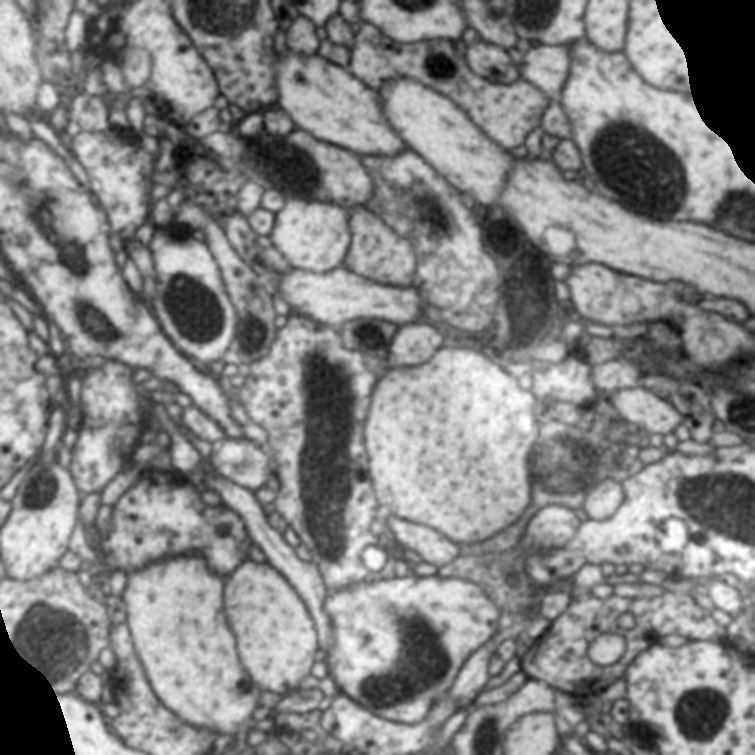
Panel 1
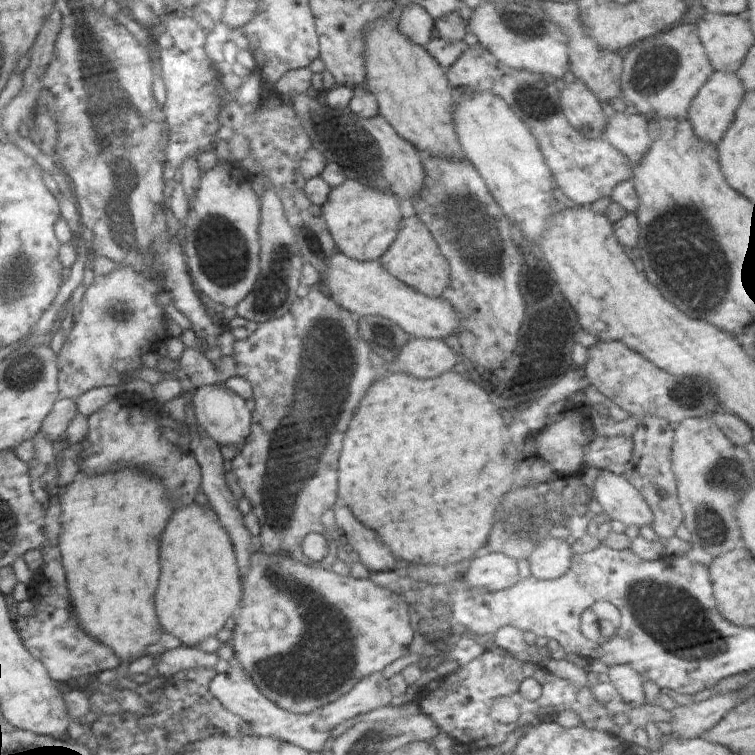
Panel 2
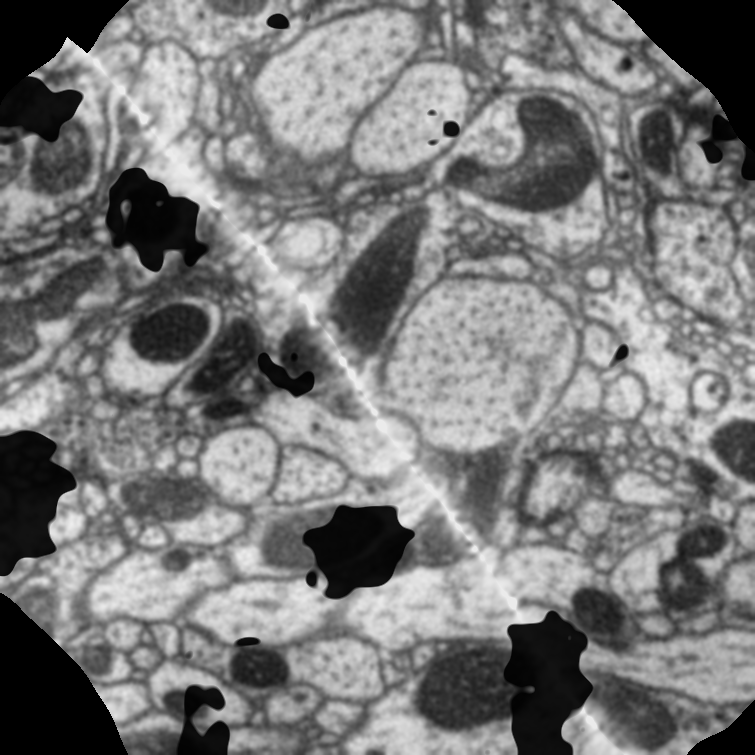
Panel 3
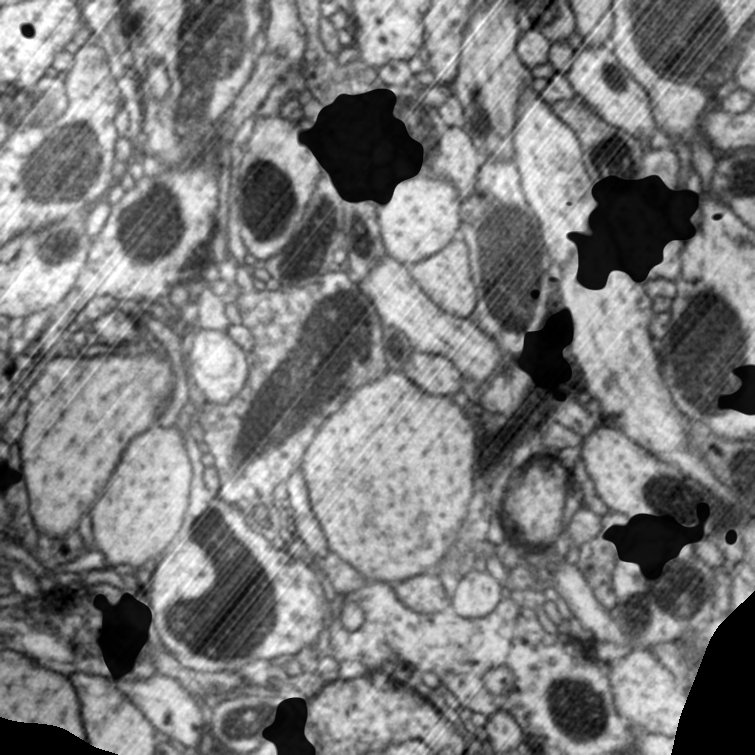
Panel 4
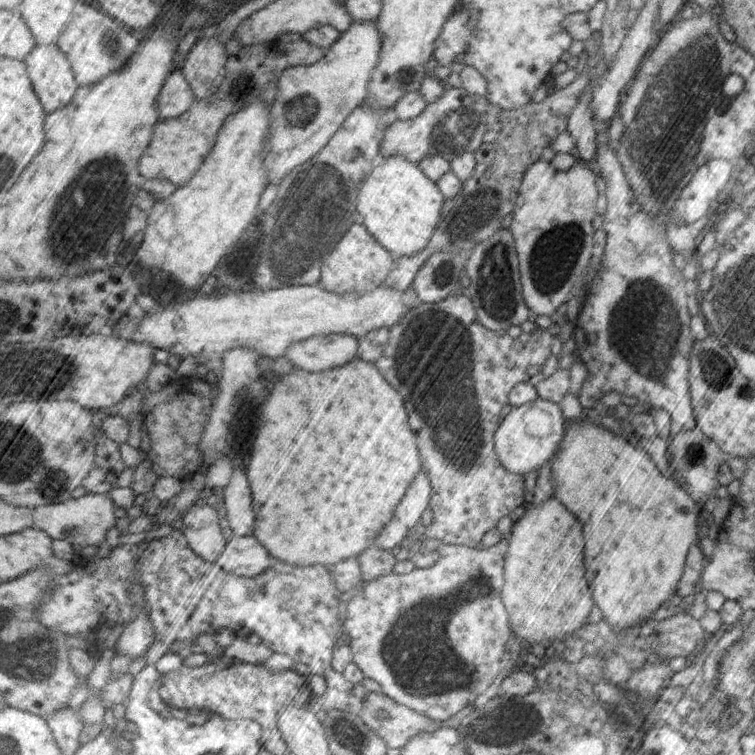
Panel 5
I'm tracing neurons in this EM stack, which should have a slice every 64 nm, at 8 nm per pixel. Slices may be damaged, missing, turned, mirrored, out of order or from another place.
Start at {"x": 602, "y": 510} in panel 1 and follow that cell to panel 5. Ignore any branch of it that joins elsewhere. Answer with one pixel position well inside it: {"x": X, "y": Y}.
{"x": 200, "y": 529}

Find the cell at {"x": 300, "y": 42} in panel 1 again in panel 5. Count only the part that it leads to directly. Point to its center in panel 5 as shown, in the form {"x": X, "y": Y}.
{"x": 364, "y": 5}

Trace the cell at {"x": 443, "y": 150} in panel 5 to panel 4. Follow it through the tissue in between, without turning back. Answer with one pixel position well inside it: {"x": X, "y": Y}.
{"x": 418, "y": 134}

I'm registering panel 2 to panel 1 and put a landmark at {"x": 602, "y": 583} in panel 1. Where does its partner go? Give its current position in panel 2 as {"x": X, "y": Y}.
{"x": 523, "y": 645}

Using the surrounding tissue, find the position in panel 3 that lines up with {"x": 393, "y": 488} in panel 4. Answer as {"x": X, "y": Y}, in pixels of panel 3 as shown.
{"x": 490, "y": 358}

